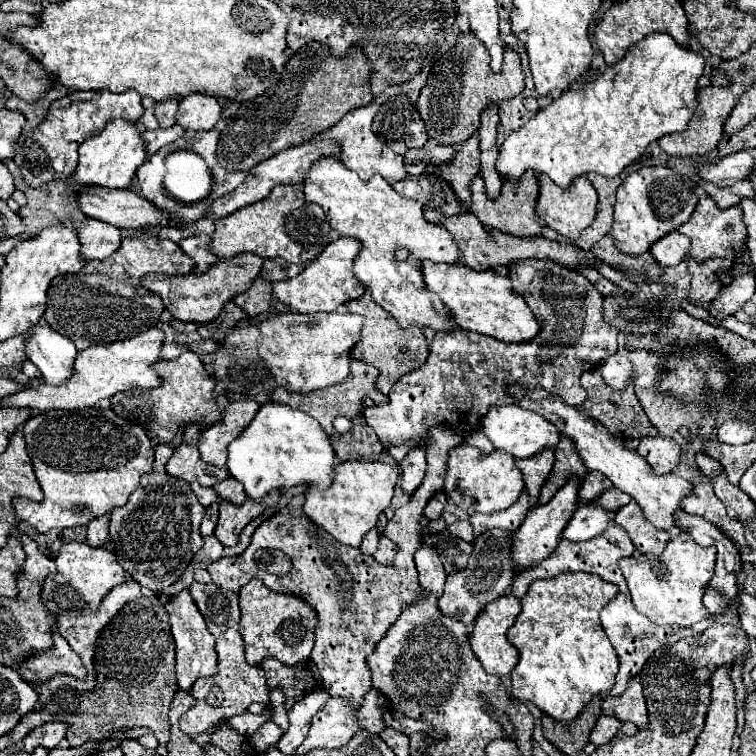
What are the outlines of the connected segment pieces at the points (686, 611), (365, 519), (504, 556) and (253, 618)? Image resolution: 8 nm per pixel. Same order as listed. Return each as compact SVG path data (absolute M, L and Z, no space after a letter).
M679 533L667 543L663 555L635 553L633 557L619 561L619 569L629 585L633 605L639 613L649 617L655 625L691 627L703 619L709 619L701 599L707 581L713 577L715 555L715 547L701 547L689 537L689 533Z
M345 461L335 467L333 487L319 493L317 489L307 489L305 493L305 513L311 521L333 535L339 543L349 547L359 547L365 533L377 527L379 515L391 505L393 489L399 479L399 467L389 463L369 463L369 461Z
M493 529L491 533L483 533L473 541L473 553L469 557L469 565L465 571L453 573L447 577L445 593L439 599L439 611L443 615L455 617L465 625L471 625L487 603L495 601L495 597L505 595L505 591L513 583L513 565L511 565L511 535L503 533L501 529Z
M251 579L239 591L241 605L241 635L245 641L245 657L250 665L259 665L265 658L273 657L281 663L297 665L305 661L313 651L317 613L301 597L289 593L275 593L259 579Z

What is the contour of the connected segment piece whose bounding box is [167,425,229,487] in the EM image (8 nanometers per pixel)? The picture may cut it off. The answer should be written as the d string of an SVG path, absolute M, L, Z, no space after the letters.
M189 425L183 435L181 447L175 449L175 455L167 463L167 473L171 477L185 479L187 483L199 481L203 487L213 487L221 479L229 477L227 469L219 469L213 465L207 465L197 449L197 441L201 435L203 427L201 425Z

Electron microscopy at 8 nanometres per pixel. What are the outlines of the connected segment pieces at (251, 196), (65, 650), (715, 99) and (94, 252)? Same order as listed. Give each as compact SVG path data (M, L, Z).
M307 141L307 143L301 143L297 147L289 147L289 149L281 151L281 153L277 153L275 157L259 163L253 171L249 171L245 183L241 183L239 189L235 189L235 193L229 193L227 197L217 199L215 205L211 205L211 209L209 209L209 219L217 221L217 219L231 215L233 211L237 211L237 209L241 209L245 205L257 203L259 199L267 197L275 185L295 185L295 181L303 183L305 177L309 175L311 165L317 159L321 159L321 157L335 157L335 159L339 159L339 155L341 155L341 147L335 141L315 141L315 143Z
M53 633L53 637L55 637L55 649L49 649L47 653L41 653L39 657L31 657L31 661L23 665L19 675L33 687L47 683L51 677L59 673L85 681L87 669L83 667L77 653L69 647L69 643L59 633Z
M709 85L709 87L705 87L697 93L697 103L699 105L697 105L697 109L695 109L695 113L693 113L693 117L691 117L685 131L673 133L673 135L667 135L667 137L659 139L659 145L665 153L669 153L673 157L683 157L683 159L687 159L687 157L705 157L717 147L719 139L723 137L723 123L731 115L737 101L735 101L729 87Z
M87 217L79 229L79 243L81 243L79 255L85 263L101 261L119 249L121 231L113 225Z

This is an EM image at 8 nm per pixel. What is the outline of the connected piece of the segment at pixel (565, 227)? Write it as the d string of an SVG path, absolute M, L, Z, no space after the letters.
M541 177L539 189L539 217L557 233L565 235L567 239L577 239L583 229L587 229L595 215L597 215L597 193L595 187L587 177L579 177L571 189L559 189L549 177Z

